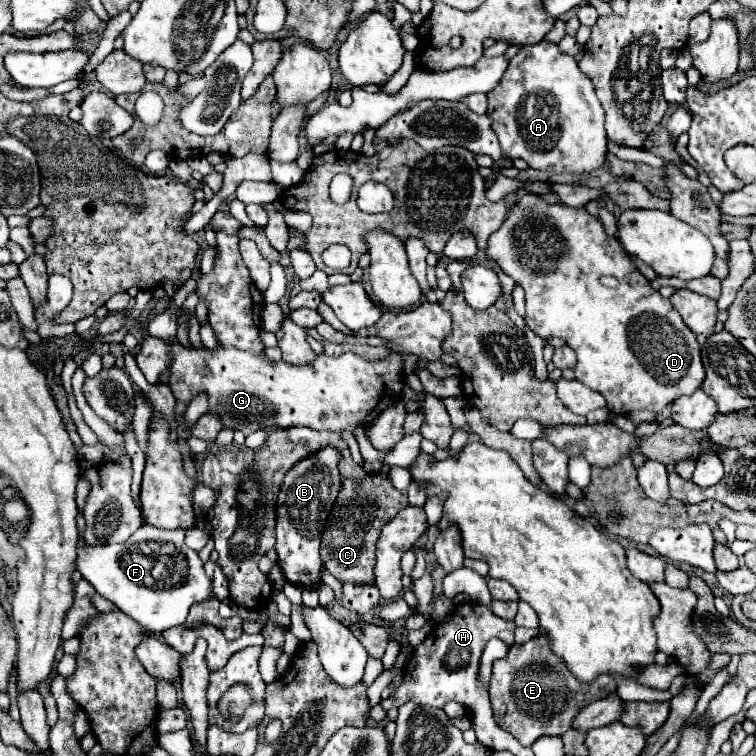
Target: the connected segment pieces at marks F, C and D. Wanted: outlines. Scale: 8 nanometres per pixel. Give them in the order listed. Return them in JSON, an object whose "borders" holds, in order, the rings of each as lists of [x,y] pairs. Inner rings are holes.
{"borders":[[[[146,524],[124,544],[80,548],[76,570],[82,572],[84,580],[88,580],[100,596],[114,602],[144,630],[160,634],[162,630],[184,624],[194,602],[214,596],[212,584],[202,568],[204,562],[186,546],[184,536],[184,528],[164,530]]],[[[372,474],[364,482],[352,482],[344,478],[344,486],[338,494],[336,506],[328,516],[320,556],[328,572],[342,584],[374,584],[374,562],[376,562],[376,542],[382,528],[408,506],[406,494],[398,492],[388,476]]],[[[526,194],[526,196],[522,196],[520,202],[510,206],[508,216],[506,216],[504,224],[500,226],[500,230],[496,230],[488,238],[488,246],[486,246],[484,254],[486,254],[486,260],[490,262],[492,268],[500,268],[504,274],[508,274],[516,284],[520,284],[524,288],[524,292],[526,292],[526,316],[524,316],[524,320],[530,326],[530,330],[540,338],[558,336],[558,338],[566,340],[566,344],[578,356],[578,364],[574,368],[576,380],[582,382],[584,386],[588,386],[590,390],[600,392],[606,398],[606,406],[610,408],[610,412],[614,412],[614,414],[630,414],[634,410],[662,412],[664,406],[674,402],[676,398],[680,398],[680,394],[692,394],[696,388],[700,388],[700,382],[704,380],[704,368],[702,368],[702,360],[700,360],[700,346],[696,342],[696,334],[692,334],[692,330],[688,330],[688,326],[684,324],[680,314],[674,310],[670,300],[662,298],[652,288],[652,284],[640,274],[634,260],[628,254],[624,254],[624,250],[620,248],[618,240],[614,236],[606,234],[602,220],[588,214],[586,208],[572,208],[572,206],[562,204],[562,202],[550,204],[544,198],[540,198],[538,194]]]]}

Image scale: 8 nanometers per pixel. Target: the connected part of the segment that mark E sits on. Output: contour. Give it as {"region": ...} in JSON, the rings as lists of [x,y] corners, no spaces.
{"region":[[[536,636],[526,644],[510,646],[502,660],[494,662],[490,680],[490,702],[496,724],[510,732],[522,746],[532,746],[540,736],[560,736],[568,732],[576,714],[594,700],[606,698],[616,690],[614,680],[604,674],[596,680],[580,682],[566,668],[564,660],[550,648],[546,636]]]}

